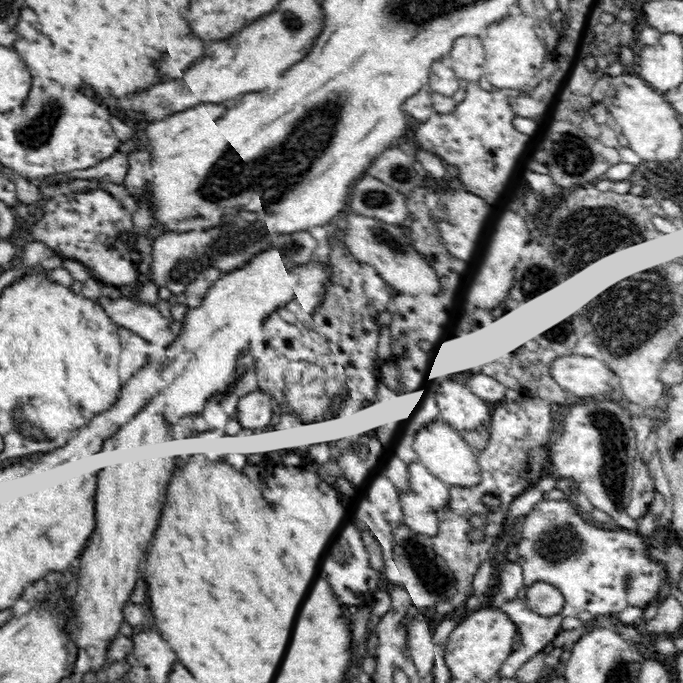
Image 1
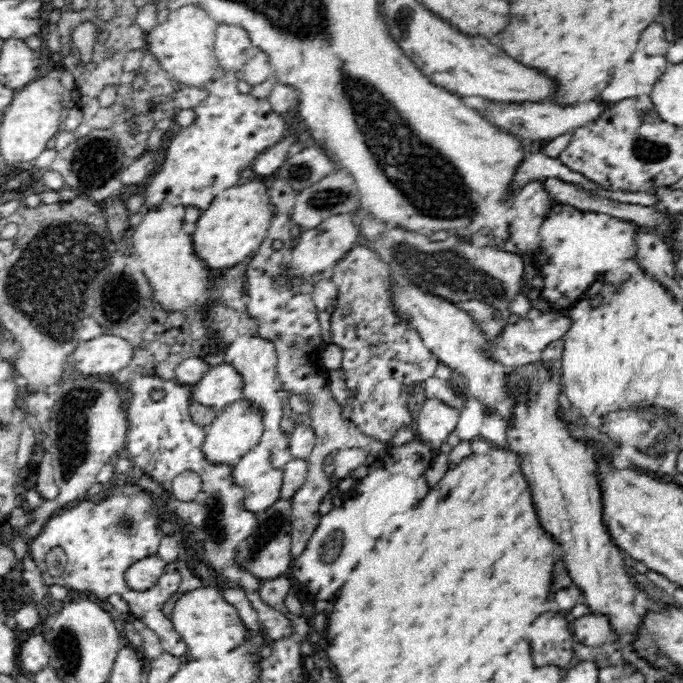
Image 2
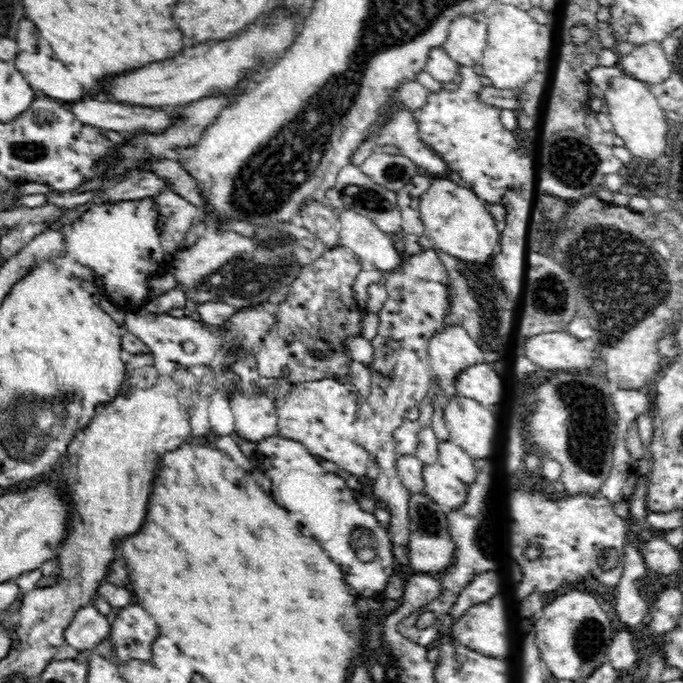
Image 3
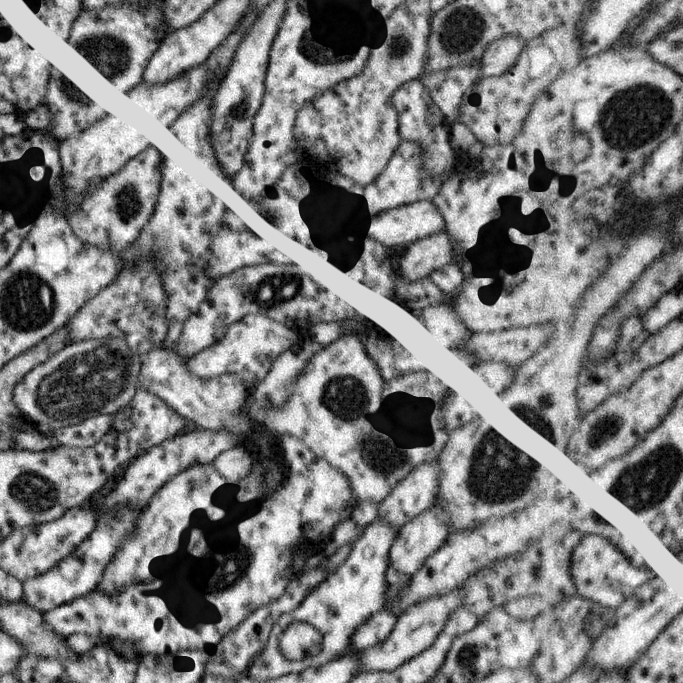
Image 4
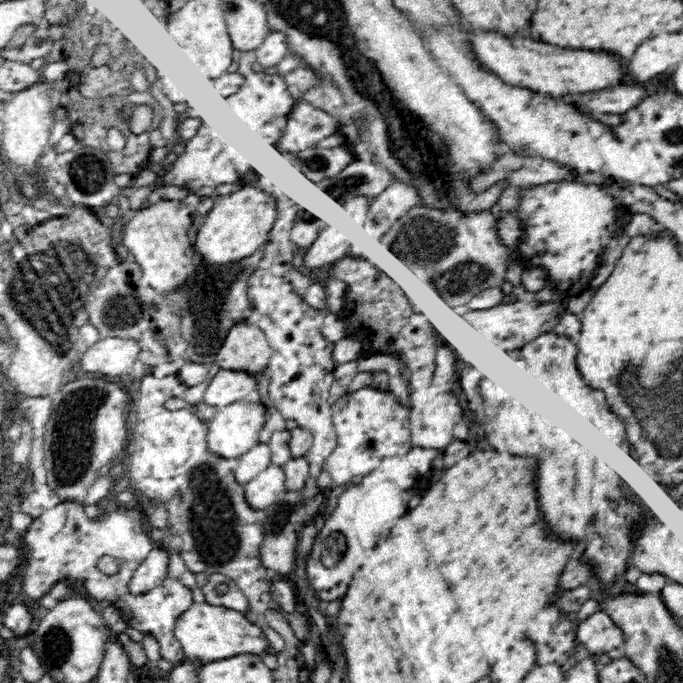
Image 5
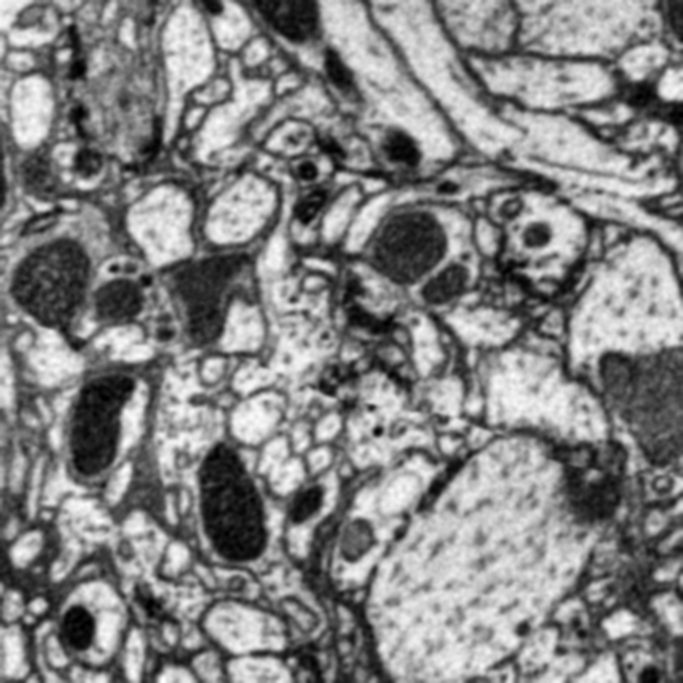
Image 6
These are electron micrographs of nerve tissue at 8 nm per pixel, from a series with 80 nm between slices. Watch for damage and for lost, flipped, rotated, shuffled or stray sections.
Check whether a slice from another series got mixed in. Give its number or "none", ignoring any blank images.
4

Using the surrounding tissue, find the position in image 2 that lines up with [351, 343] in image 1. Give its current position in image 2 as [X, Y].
[348, 338]

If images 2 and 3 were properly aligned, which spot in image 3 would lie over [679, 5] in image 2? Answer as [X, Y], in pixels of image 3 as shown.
[6, 5]

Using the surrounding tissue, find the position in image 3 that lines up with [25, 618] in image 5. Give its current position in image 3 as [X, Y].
[623, 603]

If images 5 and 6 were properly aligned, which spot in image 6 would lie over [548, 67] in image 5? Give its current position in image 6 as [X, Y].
[526, 80]

